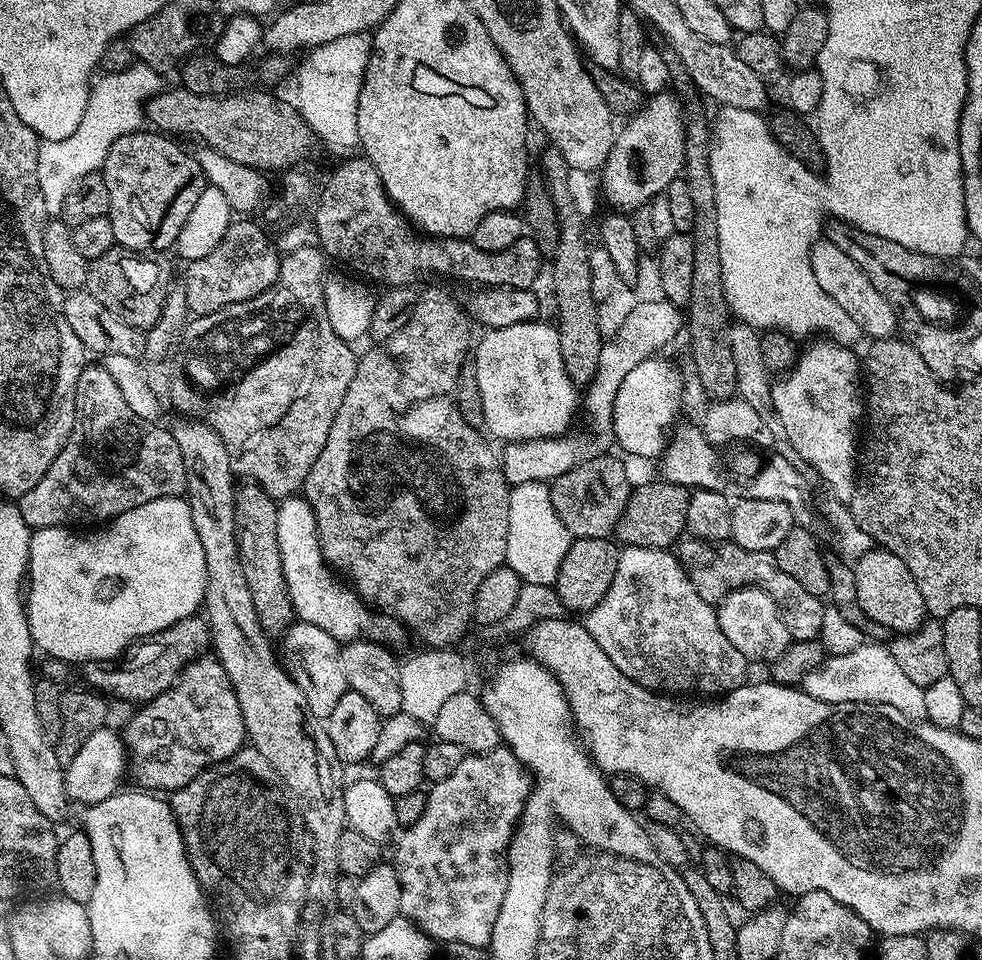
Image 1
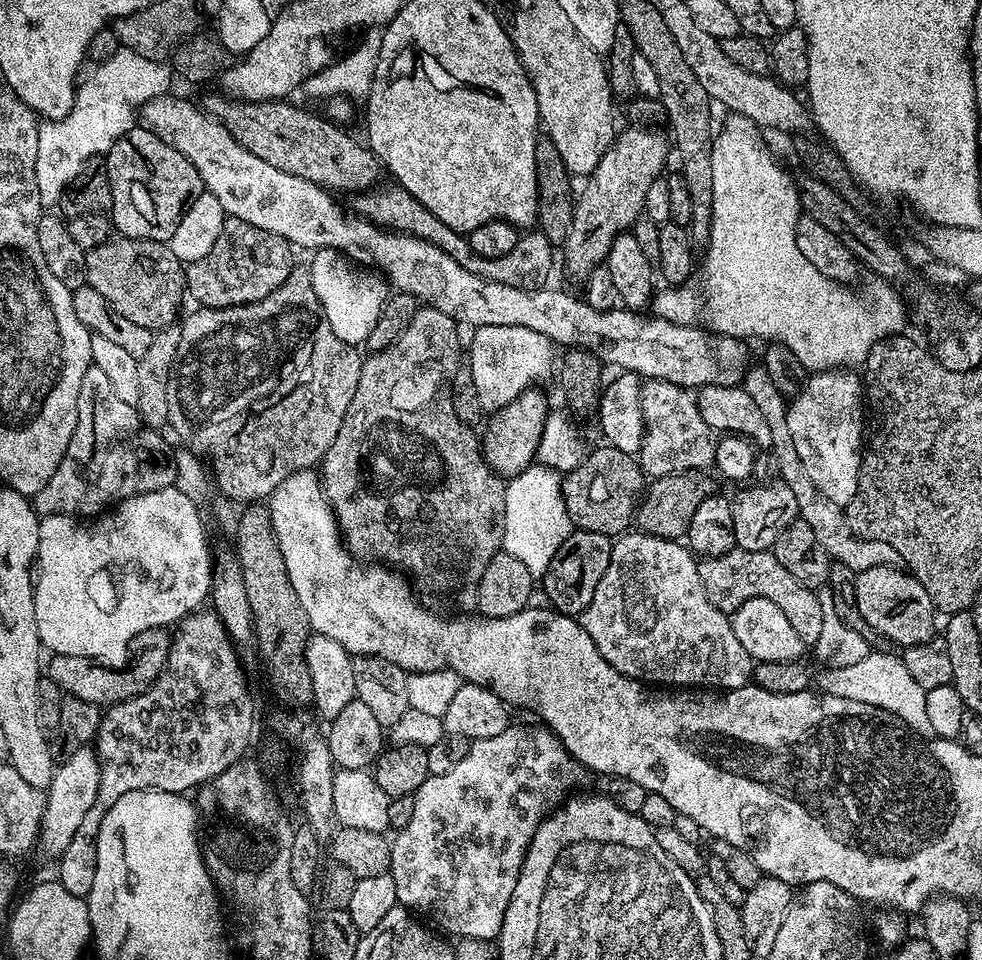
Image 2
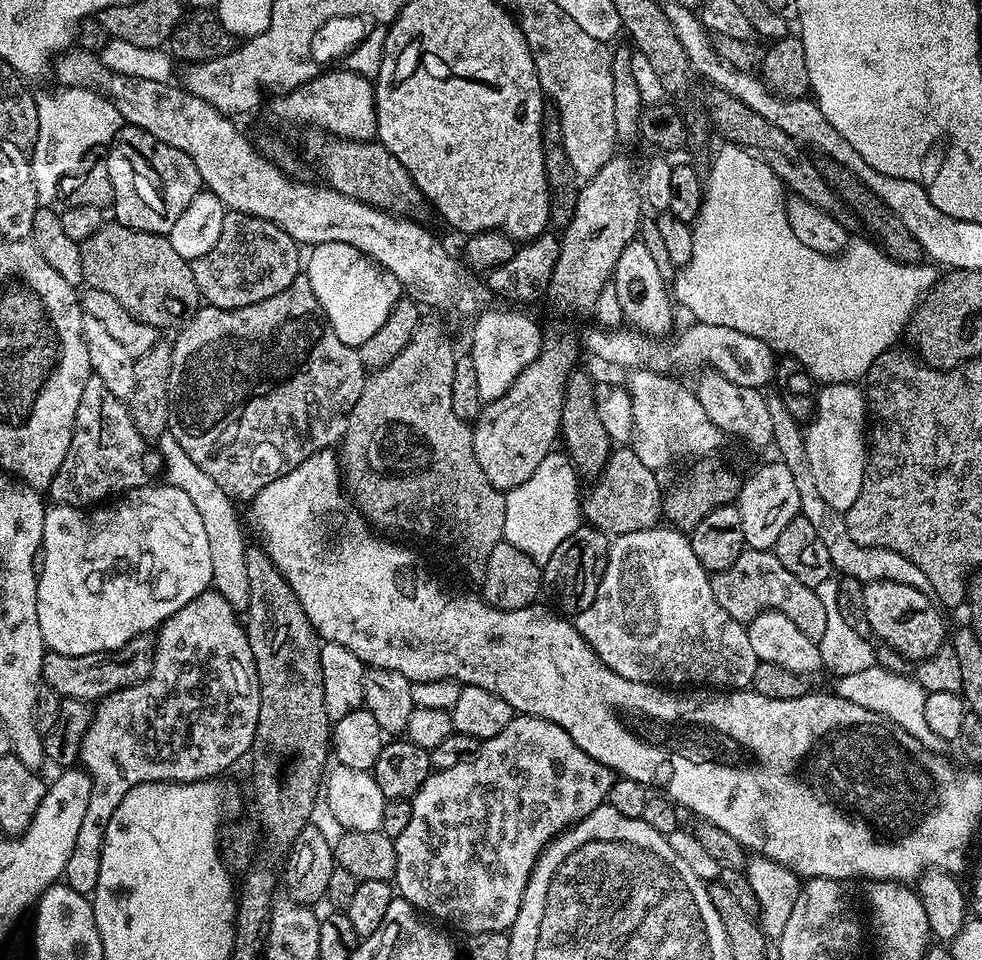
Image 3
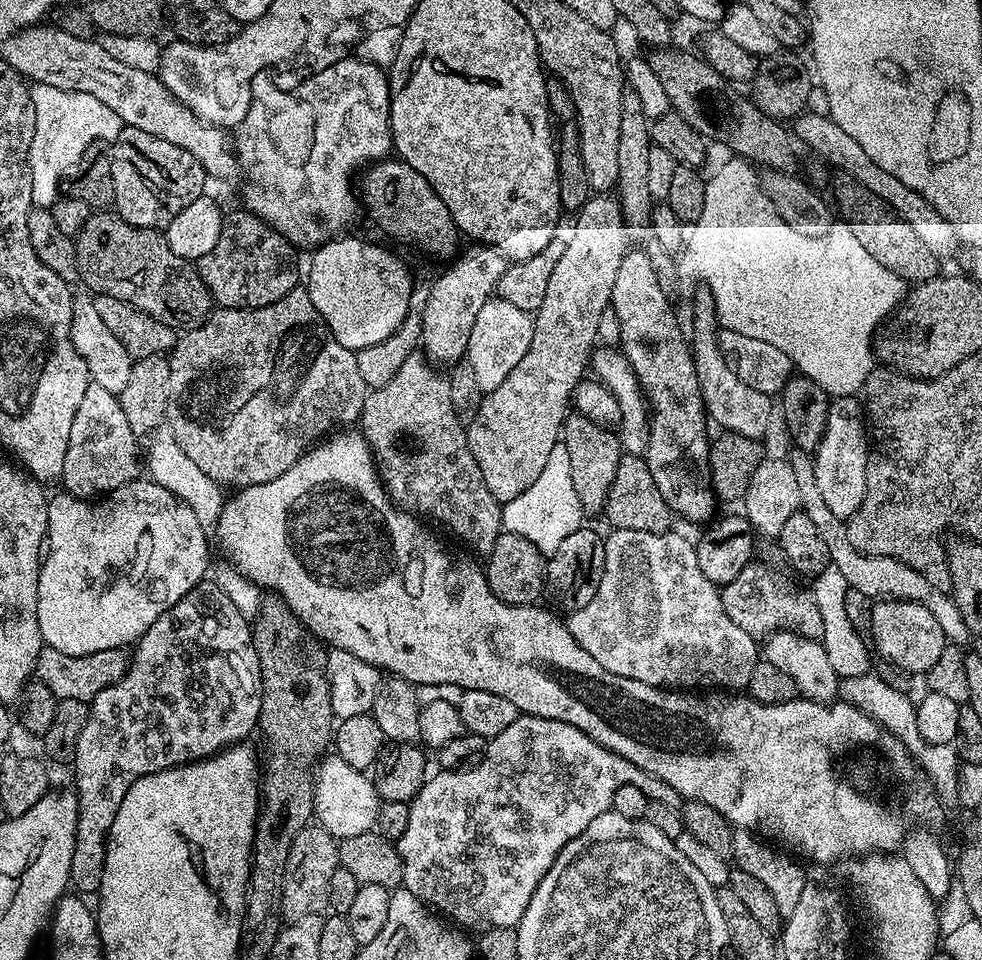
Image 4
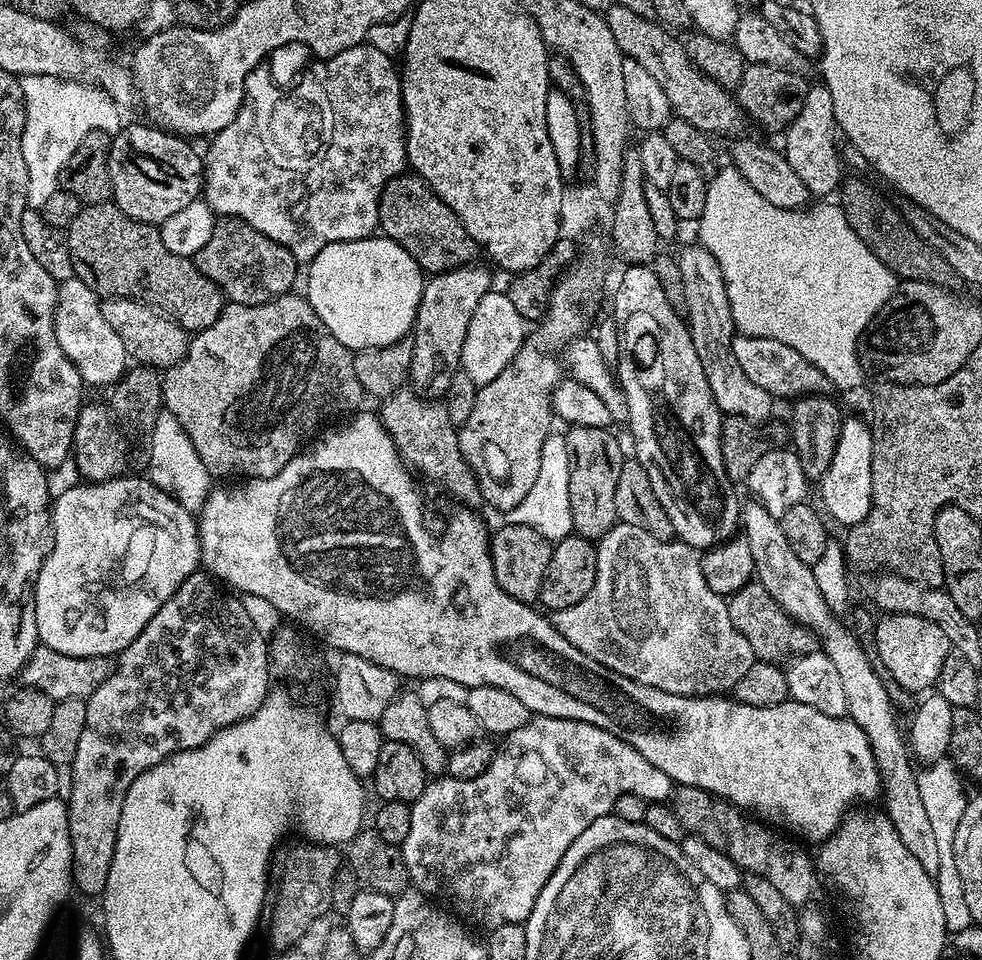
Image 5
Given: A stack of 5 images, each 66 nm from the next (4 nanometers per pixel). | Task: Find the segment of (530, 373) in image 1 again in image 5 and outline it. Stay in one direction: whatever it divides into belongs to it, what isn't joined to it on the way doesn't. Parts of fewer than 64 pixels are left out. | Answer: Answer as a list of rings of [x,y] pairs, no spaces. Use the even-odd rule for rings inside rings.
[[[503,291],[487,292],[474,309],[474,318],[470,318],[470,330],[466,330],[466,342],[462,342],[462,358],[460,367],[477,386],[486,382],[494,382],[506,366],[518,354],[524,345],[526,322],[518,310],[514,310],[514,302]]]

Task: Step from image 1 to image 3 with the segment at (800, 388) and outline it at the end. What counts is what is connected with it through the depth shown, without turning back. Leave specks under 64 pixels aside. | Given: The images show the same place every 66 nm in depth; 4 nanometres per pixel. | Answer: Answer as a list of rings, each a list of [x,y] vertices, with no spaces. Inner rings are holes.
[[[825,384],[815,393],[816,406],[812,409],[812,415],[803,429],[806,459],[810,462],[810,470],[814,470],[814,486],[818,486],[818,494],[822,494],[826,506],[830,506],[835,512],[847,513],[850,506],[854,506],[854,498],[862,490],[862,478],[864,477],[864,462],[866,459],[866,397],[856,384]]]

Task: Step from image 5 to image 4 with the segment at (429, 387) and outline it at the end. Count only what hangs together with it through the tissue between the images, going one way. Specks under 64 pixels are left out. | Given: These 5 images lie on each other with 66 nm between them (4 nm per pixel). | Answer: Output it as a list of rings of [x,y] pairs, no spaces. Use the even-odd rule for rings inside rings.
[[[476,242],[468,247],[472,248],[465,247],[445,267],[449,268],[429,286],[424,296],[424,308],[419,309],[422,355],[429,364],[440,370],[451,369],[452,365],[467,357],[470,330],[474,330],[478,310],[482,310],[482,306],[493,299],[498,278],[506,274],[510,263],[498,249],[489,244]]]

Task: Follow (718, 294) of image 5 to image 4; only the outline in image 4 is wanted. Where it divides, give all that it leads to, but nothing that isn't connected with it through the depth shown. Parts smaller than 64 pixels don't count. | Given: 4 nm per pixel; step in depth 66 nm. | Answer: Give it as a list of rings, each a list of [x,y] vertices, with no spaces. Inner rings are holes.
[[[701,290],[692,300],[692,332],[690,328],[690,347],[692,349],[692,361],[694,370],[698,374],[698,386],[704,399],[705,413],[710,417],[713,425],[721,424],[719,427],[726,432],[737,432],[746,438],[760,440],[768,432],[768,423],[772,420],[772,404],[769,393],[762,390],[754,390],[754,386],[746,386],[742,378],[738,378],[735,368],[732,367],[727,355],[720,349],[720,321],[716,318],[716,303],[711,292]]]

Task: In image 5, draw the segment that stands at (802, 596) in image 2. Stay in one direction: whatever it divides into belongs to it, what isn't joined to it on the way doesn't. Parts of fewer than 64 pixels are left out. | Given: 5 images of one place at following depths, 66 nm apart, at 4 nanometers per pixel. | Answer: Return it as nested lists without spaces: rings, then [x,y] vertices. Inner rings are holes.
[[[758,582],[747,584],[733,596],[727,597],[727,601],[730,622],[734,622],[734,626],[742,634],[742,638],[746,638],[746,642],[750,642],[758,660],[780,662],[793,654],[817,651],[816,635],[803,624],[799,624],[797,620],[791,620],[782,610],[782,606],[778,606],[778,602],[774,602],[774,598],[770,598],[766,586],[762,586]]]

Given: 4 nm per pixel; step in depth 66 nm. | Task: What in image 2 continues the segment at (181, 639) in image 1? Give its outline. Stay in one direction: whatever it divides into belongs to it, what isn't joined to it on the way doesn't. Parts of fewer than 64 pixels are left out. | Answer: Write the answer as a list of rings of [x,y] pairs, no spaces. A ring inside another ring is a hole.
[[[167,627],[151,628],[142,630],[142,634],[133,638],[130,655],[123,666],[112,667],[85,656],[53,655],[49,664],[47,661],[46,676],[59,686],[64,696],[82,698],[82,702],[111,706],[145,692],[164,673],[171,649],[172,636],[169,629]]]

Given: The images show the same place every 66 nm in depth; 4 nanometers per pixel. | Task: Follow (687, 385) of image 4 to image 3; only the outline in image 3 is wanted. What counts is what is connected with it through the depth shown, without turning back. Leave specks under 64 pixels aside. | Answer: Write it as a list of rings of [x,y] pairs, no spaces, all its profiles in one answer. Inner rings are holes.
[[[638,238],[631,240],[626,250],[618,254],[618,266],[614,266],[610,282],[614,290],[618,290],[618,303],[622,306],[624,324],[627,327],[643,332],[649,338],[664,338],[673,331],[672,308],[674,309],[674,304],[670,299],[669,285],[662,275],[658,274],[657,265],[641,240]]]

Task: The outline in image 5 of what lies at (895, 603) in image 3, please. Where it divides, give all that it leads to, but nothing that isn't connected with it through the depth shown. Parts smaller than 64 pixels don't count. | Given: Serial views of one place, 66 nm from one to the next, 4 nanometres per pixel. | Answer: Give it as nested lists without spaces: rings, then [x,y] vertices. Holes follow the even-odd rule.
[[[890,612],[881,615],[876,626],[876,652],[895,677],[895,681],[913,694],[927,693],[942,674],[942,662],[946,662],[946,658],[954,650],[950,638],[946,638],[946,633],[934,626],[934,622],[918,614]]]

